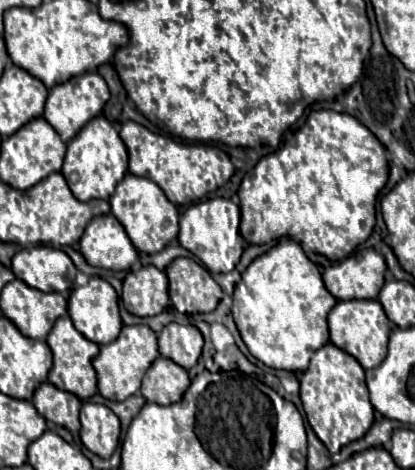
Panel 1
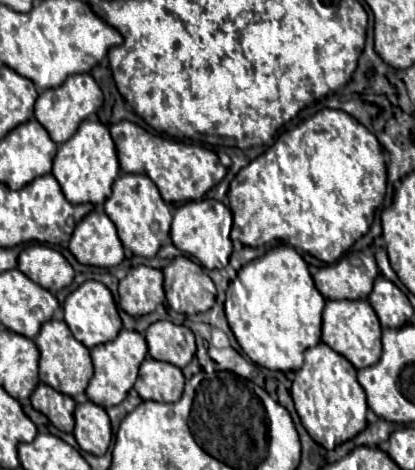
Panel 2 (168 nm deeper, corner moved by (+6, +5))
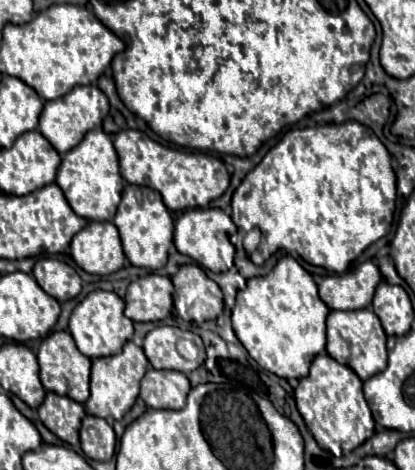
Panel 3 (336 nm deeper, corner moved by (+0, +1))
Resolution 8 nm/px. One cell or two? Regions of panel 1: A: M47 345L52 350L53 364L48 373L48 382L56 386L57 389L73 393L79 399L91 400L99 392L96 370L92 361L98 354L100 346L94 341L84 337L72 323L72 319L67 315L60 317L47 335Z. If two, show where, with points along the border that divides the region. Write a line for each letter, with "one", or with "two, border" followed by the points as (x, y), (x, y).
A: one

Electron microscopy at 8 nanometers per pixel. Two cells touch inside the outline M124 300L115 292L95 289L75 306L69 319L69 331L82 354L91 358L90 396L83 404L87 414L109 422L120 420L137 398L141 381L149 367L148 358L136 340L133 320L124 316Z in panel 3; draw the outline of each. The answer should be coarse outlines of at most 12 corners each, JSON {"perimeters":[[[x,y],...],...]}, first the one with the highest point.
{"perimeters":[[[95,289],[69,317],[76,347],[113,356],[135,338],[123,297]],[[128,340],[91,359],[87,414],[115,422],[139,398],[149,362]]]}

